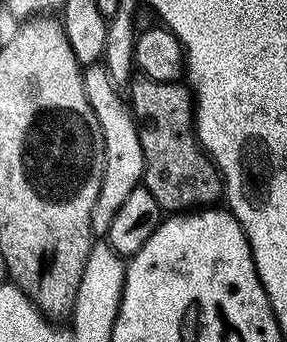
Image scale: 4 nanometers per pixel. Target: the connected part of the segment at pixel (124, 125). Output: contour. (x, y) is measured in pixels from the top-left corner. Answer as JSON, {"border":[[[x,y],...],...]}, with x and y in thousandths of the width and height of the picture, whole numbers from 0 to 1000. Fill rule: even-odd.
{"border":[[[328,187],[293,196],[296,231],[289,257],[303,269],[303,292],[317,292],[317,316],[331,316],[331,339],[345,339],[345,374],[359,386],[359,421],[366,424],[366,488],[359,491],[359,538],[345,550],[345,585],[331,585],[331,608],[317,620],[317,655],[328,687],[376,687],[387,643],[401,643],[401,620],[415,620],[415,596],[443,585],[443,570],[495,541],[491,518],[505,471],[498,468],[498,433],[484,421],[477,363],[463,351],[463,325],[446,295],[422,287],[401,260],[362,190]]]}

